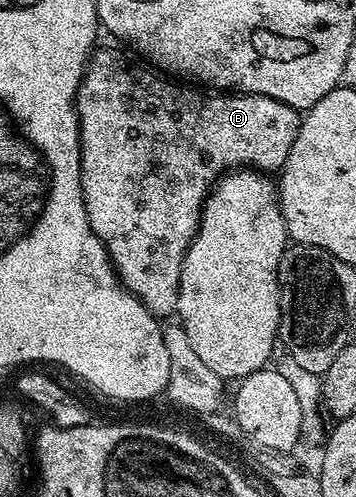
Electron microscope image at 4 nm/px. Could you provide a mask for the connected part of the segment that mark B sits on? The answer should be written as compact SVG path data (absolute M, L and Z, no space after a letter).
M102 47L96 48L88 60L83 82L79 85L78 93L75 94L75 109L79 112L81 191L91 229L97 235L97 239L101 239L101 243L107 248L107 253L111 256L111 263L115 267L115 274L119 276L123 288L130 291L153 316L166 319L170 313L172 316L179 308L179 280L181 279L183 257L187 253L187 248L191 246L192 239L195 238L195 232L199 230L199 220L203 214L207 194L214 189L215 183L220 177L228 171L235 171L240 167L254 169L268 175L278 174L282 170L285 159L289 159L293 139L297 139L297 131L301 127L303 118L300 110L289 107L277 99L269 99L265 95L238 91L204 91L202 88L192 87L187 83L174 85L171 82L174 80L168 79L142 64L139 65L130 65L121 54L114 53L111 49L102 49Z

